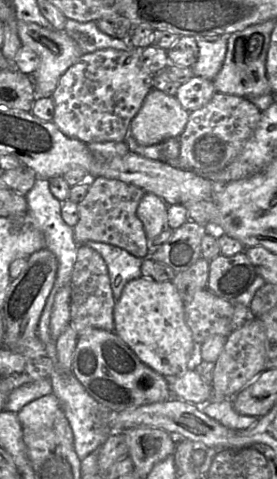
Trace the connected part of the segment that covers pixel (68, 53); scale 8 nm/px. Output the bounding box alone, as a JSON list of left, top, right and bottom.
[17,20,85,97]

